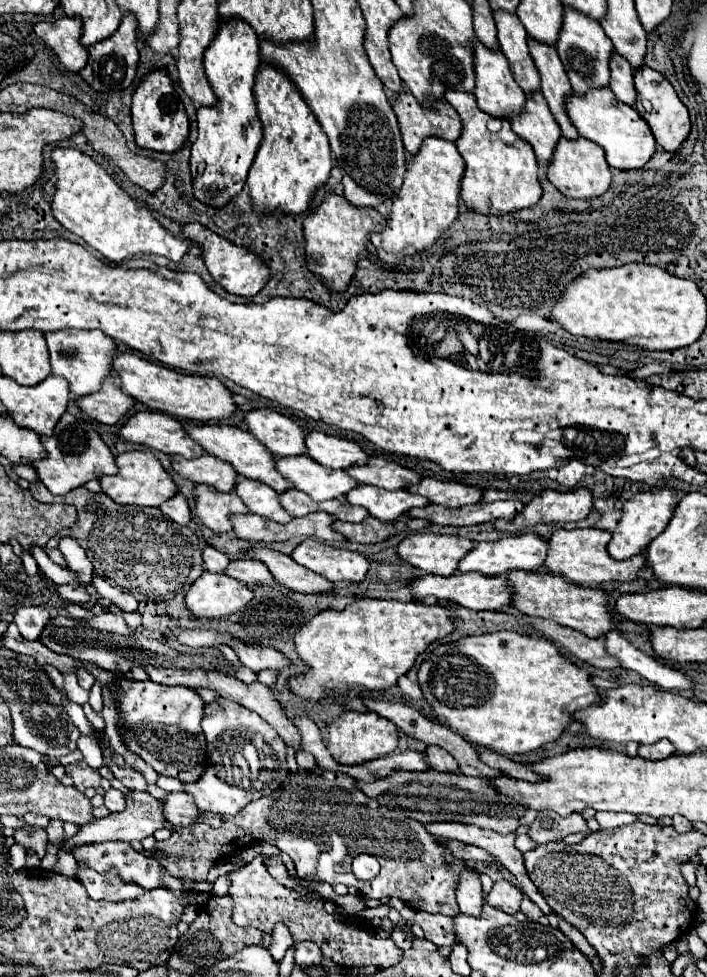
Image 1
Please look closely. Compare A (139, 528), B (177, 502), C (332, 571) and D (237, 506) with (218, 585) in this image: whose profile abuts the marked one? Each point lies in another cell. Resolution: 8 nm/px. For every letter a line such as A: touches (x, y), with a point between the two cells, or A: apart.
A: touches (198, 577)
B: apart
C: apart
D: apart

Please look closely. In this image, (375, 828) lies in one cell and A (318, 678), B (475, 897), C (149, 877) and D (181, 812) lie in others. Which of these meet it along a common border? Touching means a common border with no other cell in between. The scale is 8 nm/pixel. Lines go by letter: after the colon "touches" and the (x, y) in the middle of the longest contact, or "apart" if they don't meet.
A: apart
B: touches (455, 889)
C: touches (167, 870)
D: touches (194, 824)

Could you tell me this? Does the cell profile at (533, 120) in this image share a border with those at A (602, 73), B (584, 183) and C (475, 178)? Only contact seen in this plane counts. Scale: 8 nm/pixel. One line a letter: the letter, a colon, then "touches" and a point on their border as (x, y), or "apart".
A: apart
B: touches (552, 154)
C: touches (526, 141)

